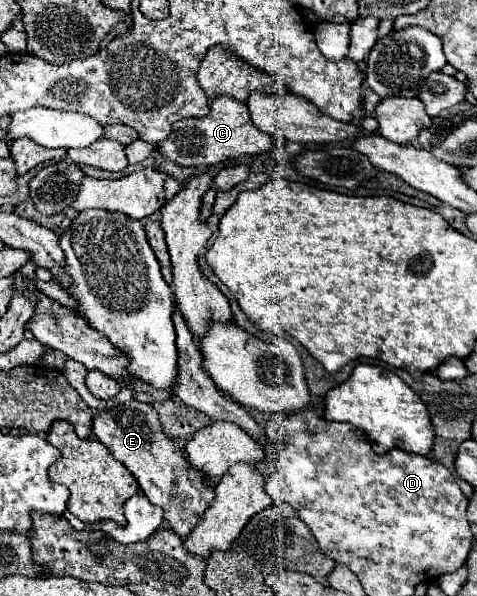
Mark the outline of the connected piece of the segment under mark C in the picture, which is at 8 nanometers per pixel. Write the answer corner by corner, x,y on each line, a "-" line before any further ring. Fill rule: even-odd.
219,96
211,102
211,112
203,118
185,118
173,124
173,132
167,142
159,144
159,150
169,160
181,166
219,166
237,156
253,156
269,152
277,140
261,132
249,114
245,102
231,96

